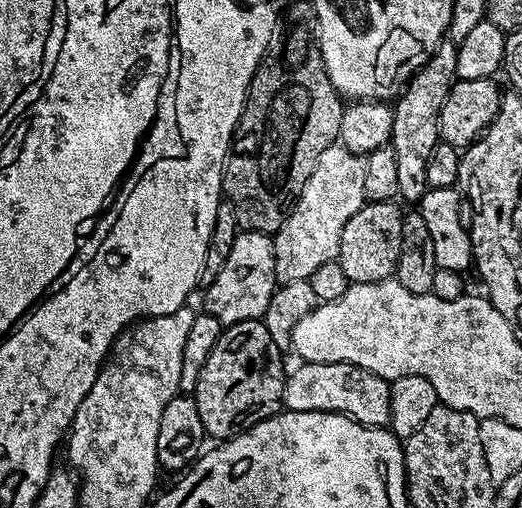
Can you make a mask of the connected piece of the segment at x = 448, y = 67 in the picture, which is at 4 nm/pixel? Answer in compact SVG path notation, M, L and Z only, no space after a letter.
M449 41L443 43L428 57L428 61L406 84L402 94L393 104L394 120L392 121L392 146L395 151L398 195L408 202L417 204L426 186L428 173L428 157L432 157L432 149L440 142L438 133L438 114L458 79L456 73L457 46Z

